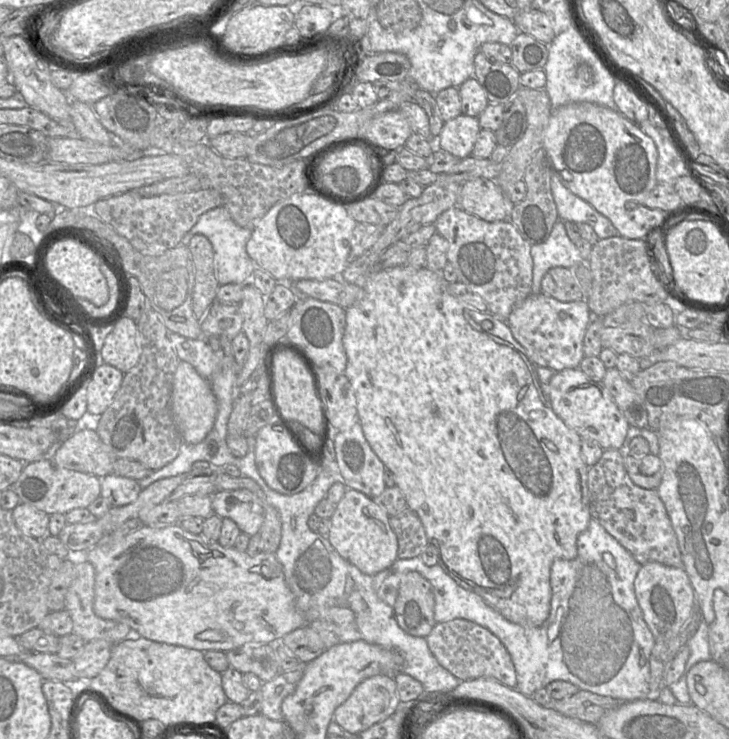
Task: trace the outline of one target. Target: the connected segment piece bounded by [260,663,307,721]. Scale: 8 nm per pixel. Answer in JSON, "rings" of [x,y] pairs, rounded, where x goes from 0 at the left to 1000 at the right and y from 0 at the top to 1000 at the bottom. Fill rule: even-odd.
{"rings":[[[413,897],[405,905],[384,911],[372,922],[359,924],[357,931],[359,938],[358,968],[376,976],[388,974],[385,953],[395,940],[405,935],[416,916],[420,899]]]}

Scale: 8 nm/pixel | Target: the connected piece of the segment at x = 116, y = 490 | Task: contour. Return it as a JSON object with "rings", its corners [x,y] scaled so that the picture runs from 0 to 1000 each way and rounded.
{"rings":[[[150,641],[139,648],[139,670],[152,686],[171,685],[184,679],[195,660],[188,650]]]}

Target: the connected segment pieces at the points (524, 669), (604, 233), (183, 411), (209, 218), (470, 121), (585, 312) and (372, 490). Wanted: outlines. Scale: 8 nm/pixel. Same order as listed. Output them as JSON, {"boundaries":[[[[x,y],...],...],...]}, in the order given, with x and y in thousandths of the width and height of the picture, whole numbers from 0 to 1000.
{"boundaries":[[[[811,701],[805,714],[794,723],[791,728],[791,752],[785,758],[761,758],[754,769],[754,827],[749,840],[741,848],[724,848],[712,844],[702,843],[693,838],[686,829],[672,821],[656,804],[639,798],[632,794],[617,778],[615,778],[608,769],[598,763],[595,766],[586,766],[579,756],[573,754],[562,756],[543,756],[543,759],[532,769],[512,779],[512,796],[516,805],[521,812],[539,821],[546,805],[546,797],[551,781],[560,774],[573,774],[582,782],[584,782],[593,793],[595,802],[597,821],[595,821],[595,838],[598,843],[609,843],[621,838],[638,838],[650,842],[678,858],[697,881],[705,904],[708,908],[709,930],[708,932],[717,940],[728,943],[734,935],[749,928],[763,920],[772,920],[790,927],[796,934],[812,936],[824,942],[834,942],[852,949],[870,949],[875,946],[886,946],[890,936],[890,917],[892,917],[892,888],[894,878],[898,873],[898,865],[888,847],[882,829],[878,824],[875,813],[872,811],[870,800],[870,785],[879,765],[868,755],[868,752],[842,728],[840,727],[816,702]]],[[[757,235],[754,249],[767,298],[805,302],[815,310],[822,323],[849,318],[848,311],[831,292],[778,256],[764,235]]],[[[246,487],[237,509],[235,559],[250,595],[259,601],[278,597],[294,576],[298,556],[298,540],[287,514],[278,512],[261,491]]],[[[307,279],[296,280],[277,290],[269,303],[250,322],[247,330],[257,333],[269,317],[280,318],[289,329],[295,346],[295,373],[300,387],[343,382],[350,357],[337,341],[337,330],[344,321],[346,310],[325,304]]],[[[631,154],[609,165],[606,176],[594,194],[630,215],[646,211],[660,172],[656,158]]],[[[746,396],[727,398],[700,424],[694,433],[706,460],[735,494],[759,502],[793,498],[800,486],[800,461],[813,432],[804,405],[770,409]]],[[[494,568],[475,582],[457,583],[457,598],[461,624],[475,662],[483,660],[509,675],[517,675],[529,660],[525,641],[528,631],[501,594]]]]}

